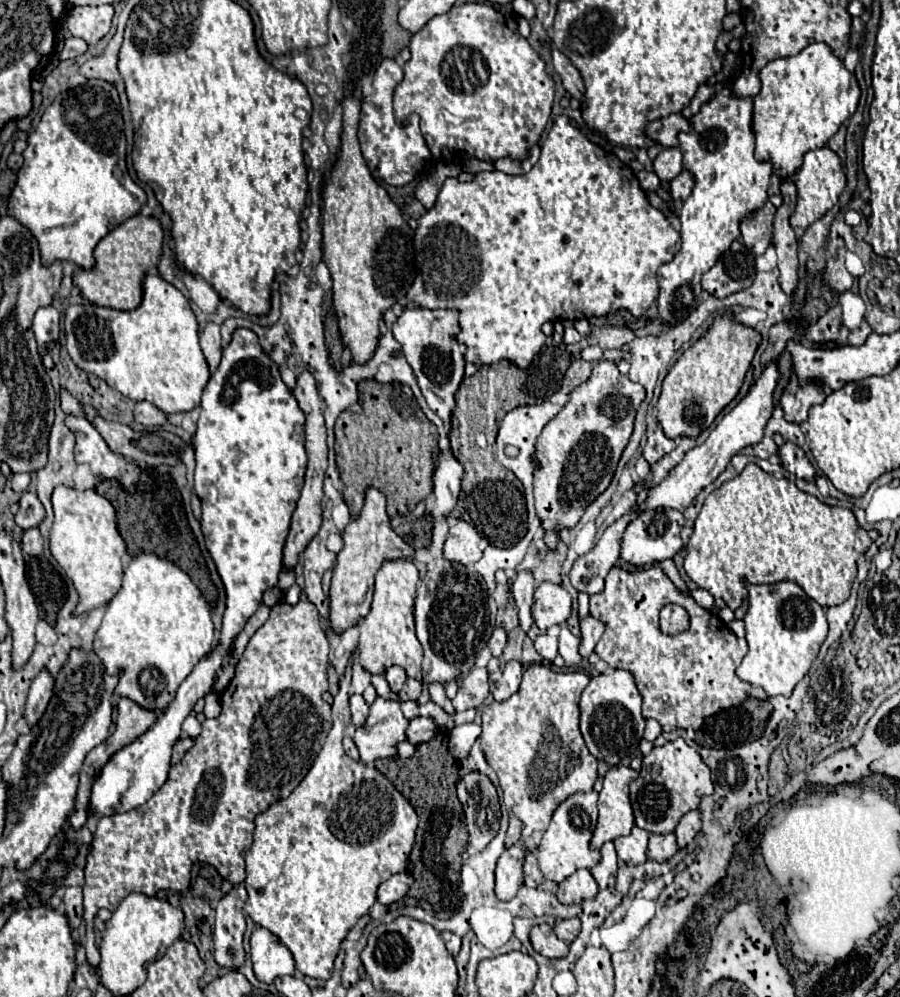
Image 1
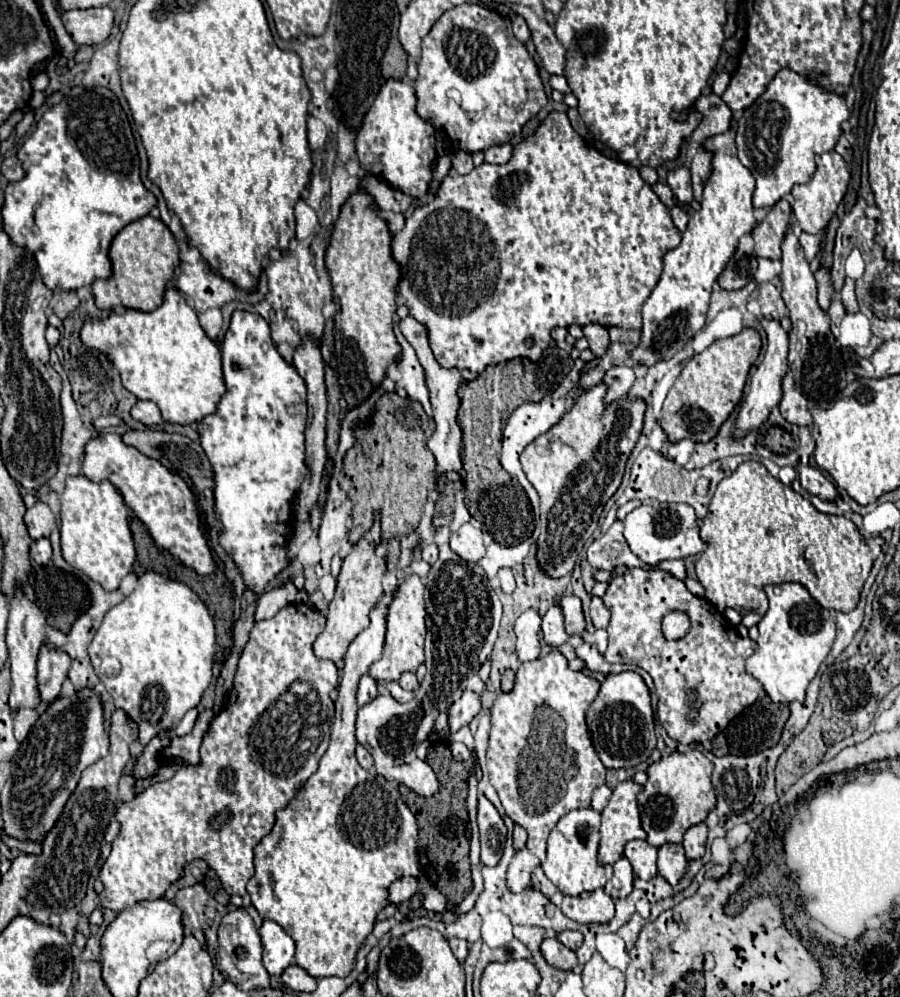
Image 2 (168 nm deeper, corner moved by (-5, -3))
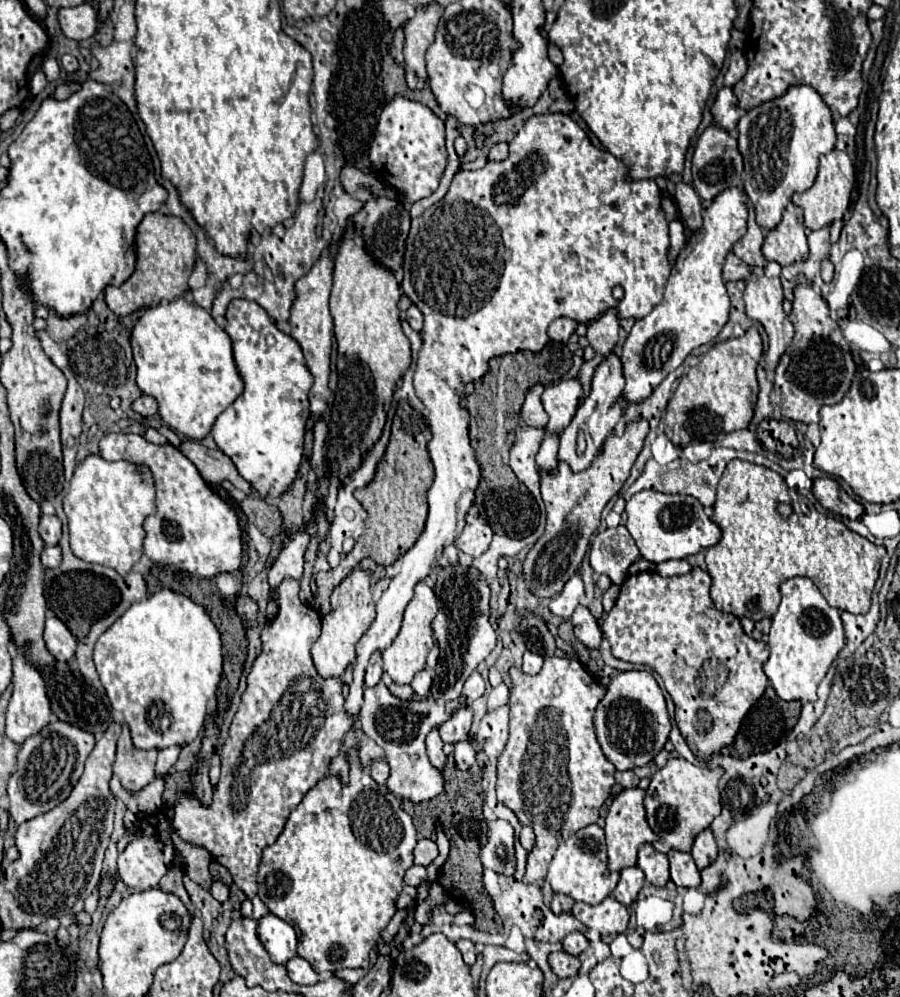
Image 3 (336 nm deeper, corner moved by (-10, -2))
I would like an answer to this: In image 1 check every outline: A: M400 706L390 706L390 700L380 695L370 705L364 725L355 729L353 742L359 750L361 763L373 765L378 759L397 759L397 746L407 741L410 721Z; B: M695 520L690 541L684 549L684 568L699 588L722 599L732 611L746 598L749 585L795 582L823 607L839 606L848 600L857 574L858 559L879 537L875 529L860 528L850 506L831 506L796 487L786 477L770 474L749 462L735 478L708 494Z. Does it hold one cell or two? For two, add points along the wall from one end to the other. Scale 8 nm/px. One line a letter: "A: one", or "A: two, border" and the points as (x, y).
A: one
B: one

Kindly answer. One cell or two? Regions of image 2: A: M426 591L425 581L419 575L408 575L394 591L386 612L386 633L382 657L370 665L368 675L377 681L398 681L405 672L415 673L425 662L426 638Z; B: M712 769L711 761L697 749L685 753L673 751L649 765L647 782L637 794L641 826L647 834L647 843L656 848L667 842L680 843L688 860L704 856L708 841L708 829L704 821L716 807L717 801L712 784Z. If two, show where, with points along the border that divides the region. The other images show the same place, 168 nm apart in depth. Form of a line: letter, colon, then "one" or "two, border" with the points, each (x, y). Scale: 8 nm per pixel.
A: one
B: two, border (703, 822), (693, 824), (683, 834), (682, 843)

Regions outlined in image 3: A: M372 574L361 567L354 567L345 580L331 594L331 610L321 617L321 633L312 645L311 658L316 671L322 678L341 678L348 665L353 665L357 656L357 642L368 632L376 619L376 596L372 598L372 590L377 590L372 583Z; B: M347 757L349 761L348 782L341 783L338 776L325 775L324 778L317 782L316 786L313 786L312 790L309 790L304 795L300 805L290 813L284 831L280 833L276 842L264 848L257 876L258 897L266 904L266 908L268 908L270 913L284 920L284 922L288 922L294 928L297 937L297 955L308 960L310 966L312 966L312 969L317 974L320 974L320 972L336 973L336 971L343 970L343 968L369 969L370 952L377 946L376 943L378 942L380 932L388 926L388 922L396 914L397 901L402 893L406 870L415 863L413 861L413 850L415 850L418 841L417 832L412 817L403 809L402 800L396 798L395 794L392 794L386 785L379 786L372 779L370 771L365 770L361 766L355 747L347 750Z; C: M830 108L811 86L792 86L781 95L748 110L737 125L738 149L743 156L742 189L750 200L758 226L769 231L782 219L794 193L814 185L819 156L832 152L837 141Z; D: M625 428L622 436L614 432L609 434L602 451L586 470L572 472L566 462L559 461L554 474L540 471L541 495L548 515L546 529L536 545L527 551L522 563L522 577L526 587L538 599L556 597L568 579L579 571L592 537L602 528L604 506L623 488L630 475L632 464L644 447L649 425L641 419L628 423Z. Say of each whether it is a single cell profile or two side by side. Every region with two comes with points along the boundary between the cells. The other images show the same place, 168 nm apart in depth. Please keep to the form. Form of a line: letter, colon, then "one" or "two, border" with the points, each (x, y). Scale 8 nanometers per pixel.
A: one
B: one
C: one
D: one

